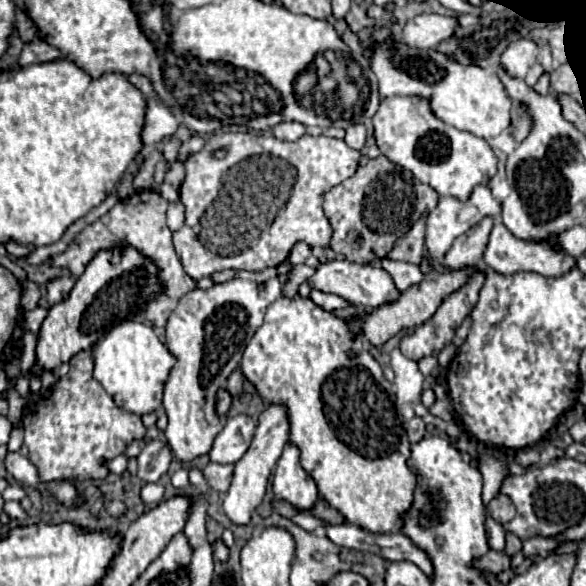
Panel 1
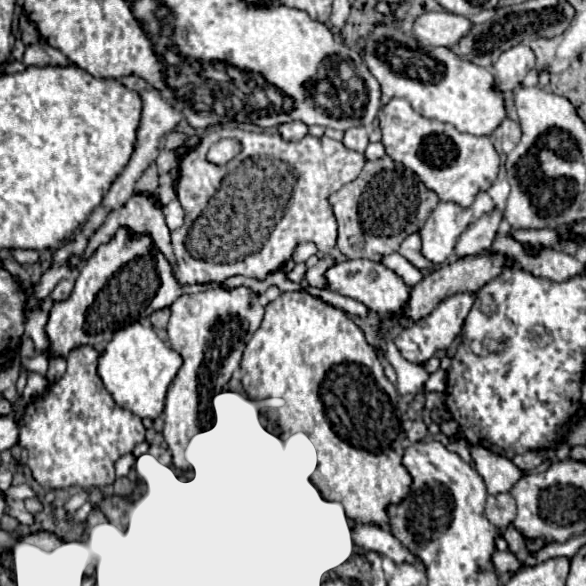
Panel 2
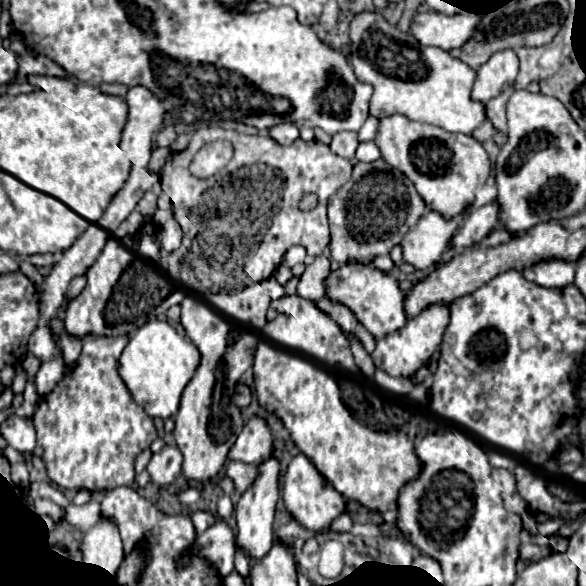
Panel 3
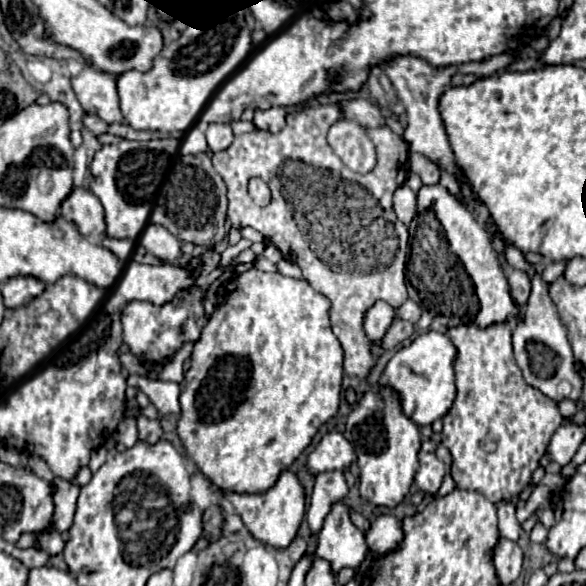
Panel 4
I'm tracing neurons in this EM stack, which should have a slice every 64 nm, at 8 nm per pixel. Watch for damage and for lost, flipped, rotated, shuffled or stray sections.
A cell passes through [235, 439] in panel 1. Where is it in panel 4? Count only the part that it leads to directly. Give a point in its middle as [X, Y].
[333, 453]

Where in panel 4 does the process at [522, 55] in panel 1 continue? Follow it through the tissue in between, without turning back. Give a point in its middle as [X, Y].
[96, 91]

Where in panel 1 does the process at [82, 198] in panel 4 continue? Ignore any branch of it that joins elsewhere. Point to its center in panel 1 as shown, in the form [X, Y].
[467, 252]

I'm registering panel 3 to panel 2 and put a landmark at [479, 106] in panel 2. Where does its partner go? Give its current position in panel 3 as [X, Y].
[467, 108]

